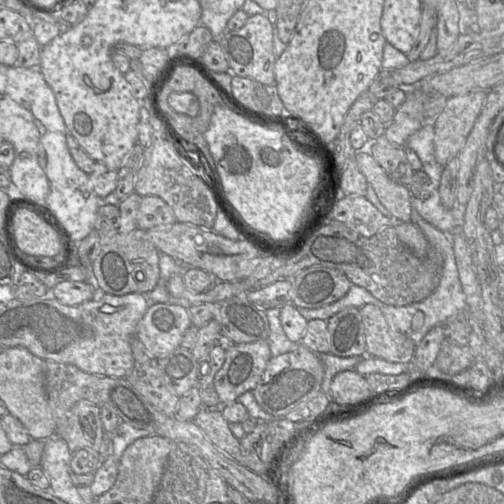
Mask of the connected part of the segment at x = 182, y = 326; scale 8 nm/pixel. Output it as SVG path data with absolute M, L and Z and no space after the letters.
M150 304L136 328L136 337L142 342L150 357L164 358L180 347L185 331L192 325L189 310L180 305Z

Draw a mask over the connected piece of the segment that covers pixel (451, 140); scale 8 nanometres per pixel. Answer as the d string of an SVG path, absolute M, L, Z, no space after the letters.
M477 91L450 97L442 112L433 119L434 153L440 165L445 166L457 157L481 113L487 93Z

